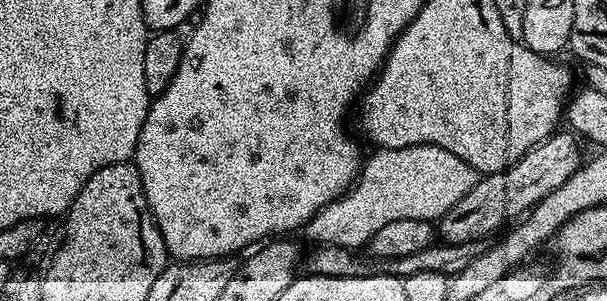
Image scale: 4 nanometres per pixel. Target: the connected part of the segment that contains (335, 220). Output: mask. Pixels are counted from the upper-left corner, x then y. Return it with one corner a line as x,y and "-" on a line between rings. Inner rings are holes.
420,143
411,145
403,149
387,149
386,147
374,150
374,155
364,160
361,165
361,174
357,177
357,182
340,195
335,201
323,205
315,217
306,223
303,234
317,245
335,245
336,247
347,247
350,249
364,248
368,244
369,238
383,225
390,221
407,221
408,219
428,219
430,221
440,220
441,216
448,213
451,205
455,205
477,183
479,173
467,161
463,161
455,153
447,153
447,149
439,149
430,143

